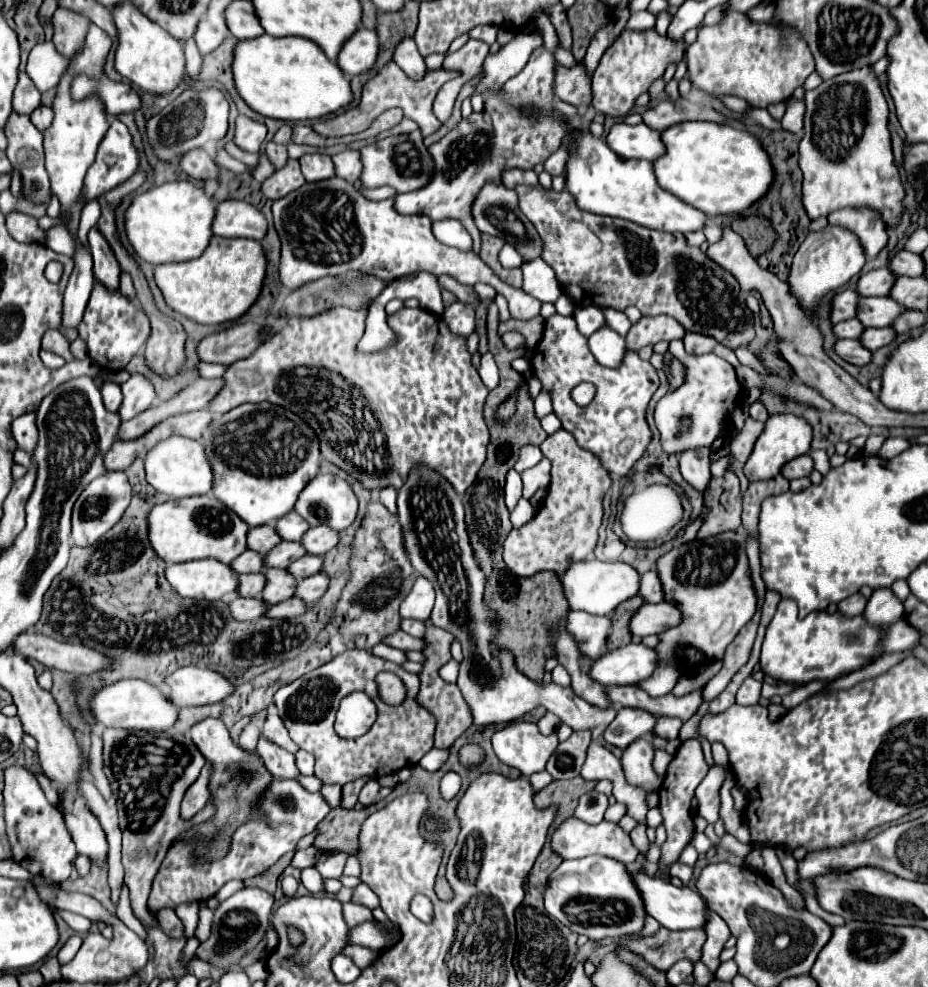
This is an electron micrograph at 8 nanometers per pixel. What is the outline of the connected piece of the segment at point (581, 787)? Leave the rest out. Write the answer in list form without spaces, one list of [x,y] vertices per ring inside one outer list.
[[[581,777],[567,779],[567,781],[553,781],[549,787],[535,793],[535,807],[545,809],[545,807],[555,805],[557,807],[555,821],[557,819],[565,821],[567,817],[573,815],[577,799],[585,791],[593,791],[593,787],[595,787],[595,781],[585,781]]]

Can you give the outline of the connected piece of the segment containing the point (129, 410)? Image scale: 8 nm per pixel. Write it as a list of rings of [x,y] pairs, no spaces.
[[[133,373],[129,377],[129,381],[125,381],[121,385],[123,389],[123,405],[119,409],[119,415],[123,421],[139,415],[141,411],[145,411],[147,407],[153,405],[155,401],[155,389],[153,389],[153,383],[141,375],[141,373]]]

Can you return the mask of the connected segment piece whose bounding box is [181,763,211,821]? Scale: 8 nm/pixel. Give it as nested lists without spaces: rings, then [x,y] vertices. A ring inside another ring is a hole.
[[[207,763],[201,769],[201,775],[197,777],[197,781],[187,789],[183,801],[181,801],[181,817],[183,821],[189,821],[191,817],[195,817],[209,801],[209,791],[207,791],[207,783],[209,783],[209,773],[211,773],[211,765]]]

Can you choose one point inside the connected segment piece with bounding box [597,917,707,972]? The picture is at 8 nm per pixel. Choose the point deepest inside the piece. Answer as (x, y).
(665, 948)

